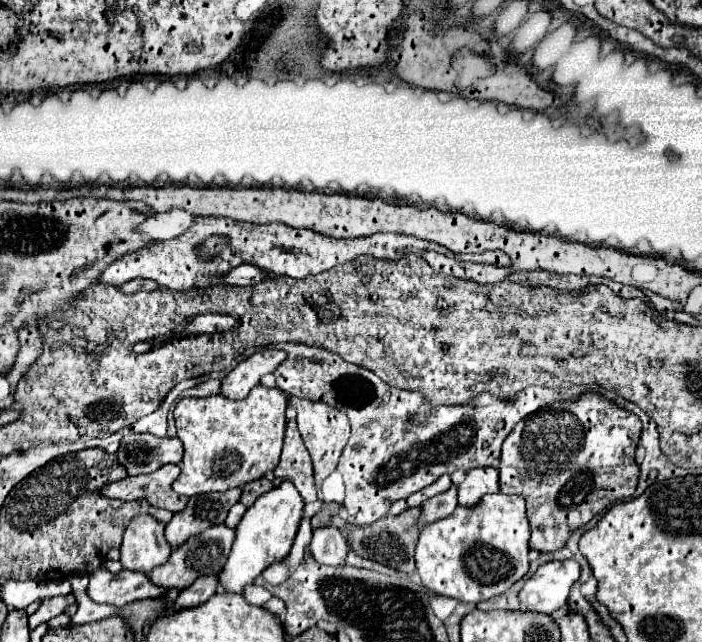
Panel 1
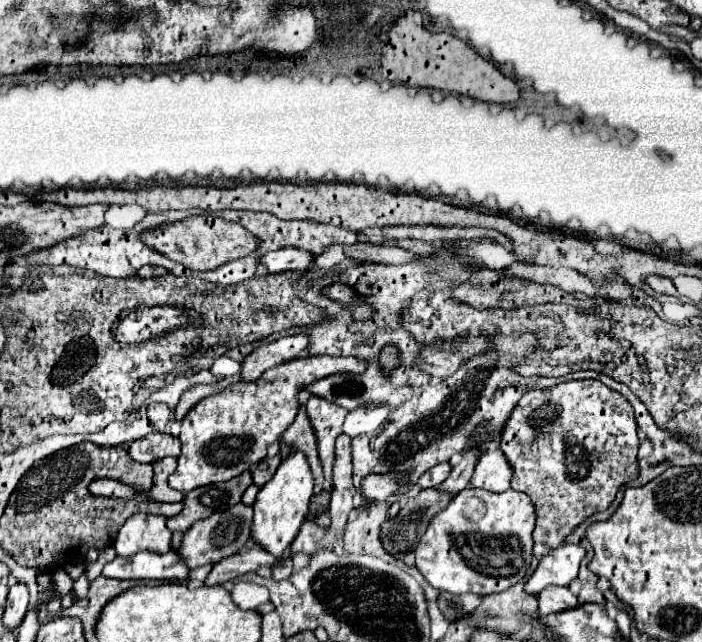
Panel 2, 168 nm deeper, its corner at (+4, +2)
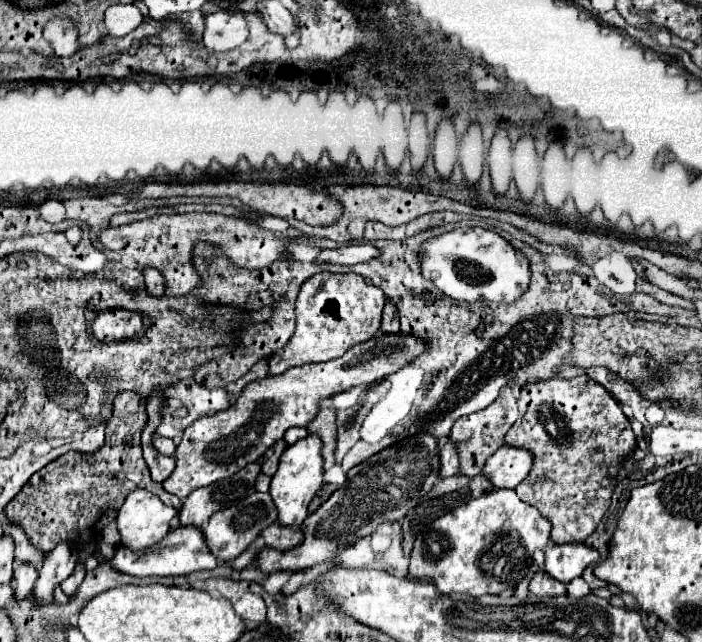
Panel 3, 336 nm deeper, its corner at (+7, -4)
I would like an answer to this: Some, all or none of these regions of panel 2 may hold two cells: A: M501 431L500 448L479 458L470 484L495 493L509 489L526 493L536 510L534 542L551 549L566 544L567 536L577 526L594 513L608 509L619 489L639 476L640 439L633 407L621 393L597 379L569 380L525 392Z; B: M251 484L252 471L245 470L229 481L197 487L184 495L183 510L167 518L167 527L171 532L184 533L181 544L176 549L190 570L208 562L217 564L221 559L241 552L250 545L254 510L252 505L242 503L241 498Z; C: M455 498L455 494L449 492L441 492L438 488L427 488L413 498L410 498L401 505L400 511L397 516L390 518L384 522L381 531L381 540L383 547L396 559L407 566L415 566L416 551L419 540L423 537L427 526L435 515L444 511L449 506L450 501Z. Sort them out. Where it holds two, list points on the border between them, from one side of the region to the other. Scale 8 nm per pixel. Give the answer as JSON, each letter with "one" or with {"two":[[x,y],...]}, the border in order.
{"A":{"two":[[500,448],[512,469],[511,488]]},"B":{"two":[[240,502],[233,504],[224,511],[216,511],[211,515],[200,518],[184,533]]},"C":"one"}

